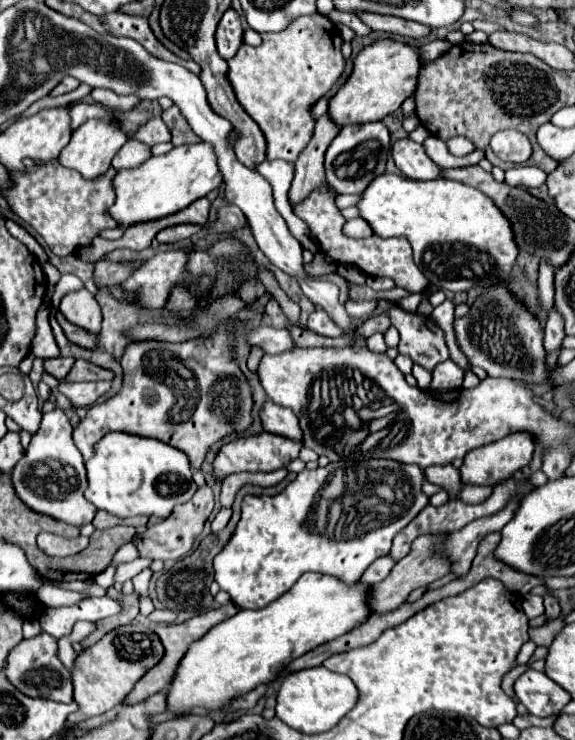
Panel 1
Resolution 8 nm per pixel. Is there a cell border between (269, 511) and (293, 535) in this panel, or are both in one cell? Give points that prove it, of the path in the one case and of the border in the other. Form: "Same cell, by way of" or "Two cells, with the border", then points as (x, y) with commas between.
Same cell, by way of (280, 519)

